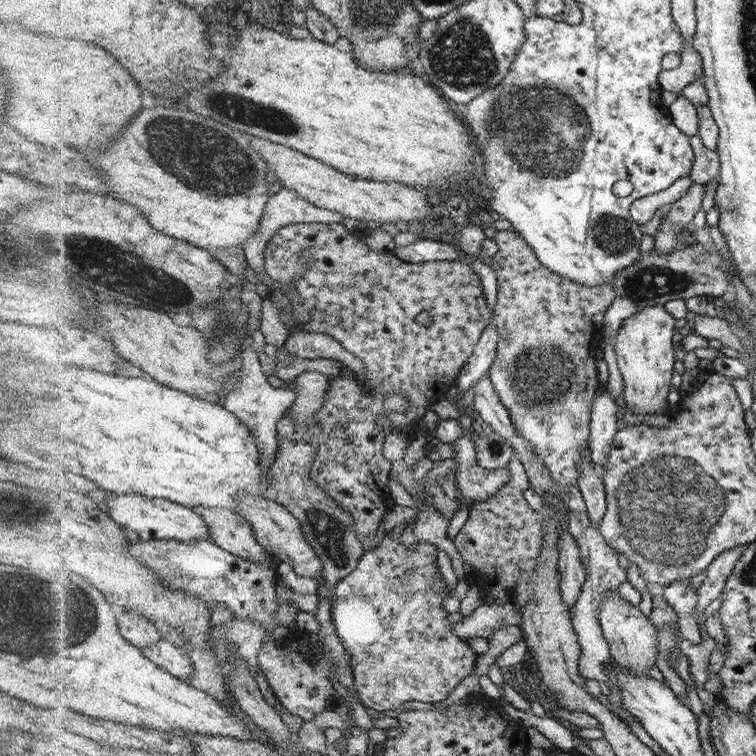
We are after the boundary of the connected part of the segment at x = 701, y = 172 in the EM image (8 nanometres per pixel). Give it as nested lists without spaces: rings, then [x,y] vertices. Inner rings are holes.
[[[700,136],[690,137],[691,147],[695,153],[695,162],[689,172],[693,183],[705,184],[719,175],[719,154],[716,150],[706,148]]]

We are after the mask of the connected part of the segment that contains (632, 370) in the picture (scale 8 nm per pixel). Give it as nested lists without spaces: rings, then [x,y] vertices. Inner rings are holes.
[[[662,305],[642,308],[623,322],[614,341],[618,368],[624,381],[624,405],[634,414],[664,414],[670,378],[674,372],[674,328],[676,320]]]

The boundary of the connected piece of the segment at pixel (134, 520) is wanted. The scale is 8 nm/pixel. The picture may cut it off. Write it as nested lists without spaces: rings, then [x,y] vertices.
[[[116,492],[107,497],[106,502],[108,502],[108,511],[113,520],[137,532],[144,541],[152,539],[196,541],[212,538],[208,521],[194,508],[183,504],[165,498],[150,498],[145,494],[119,494]]]

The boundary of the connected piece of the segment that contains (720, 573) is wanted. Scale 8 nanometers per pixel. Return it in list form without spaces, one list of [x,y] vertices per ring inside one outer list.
[[[738,545],[736,548],[730,548],[730,550],[720,555],[710,567],[707,567],[708,573],[706,578],[702,582],[702,585],[698,587],[698,602],[694,611],[695,617],[700,616],[703,610],[714,600],[723,593],[726,581],[734,565],[744,553],[746,545]]]

